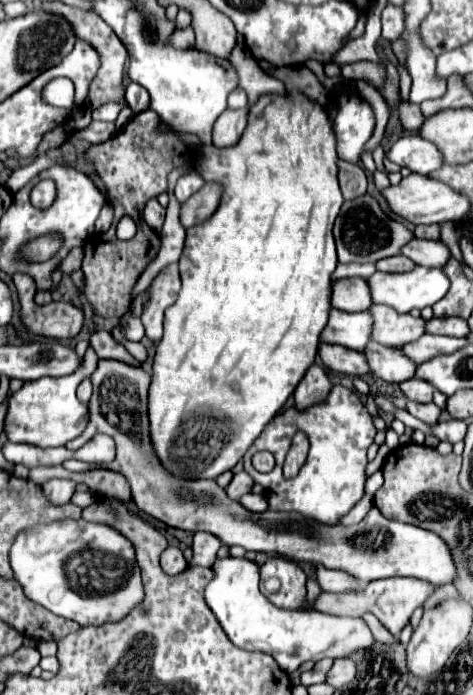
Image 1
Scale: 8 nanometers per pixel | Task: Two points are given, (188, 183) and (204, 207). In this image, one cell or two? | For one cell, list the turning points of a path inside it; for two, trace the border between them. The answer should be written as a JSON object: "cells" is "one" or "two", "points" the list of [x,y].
{"cells":"two","points":[[181,205],[185,204],[185,202],[187,202],[187,200],[189,200],[189,198],[193,196],[193,194],[196,194],[205,185],[206,181]]}

